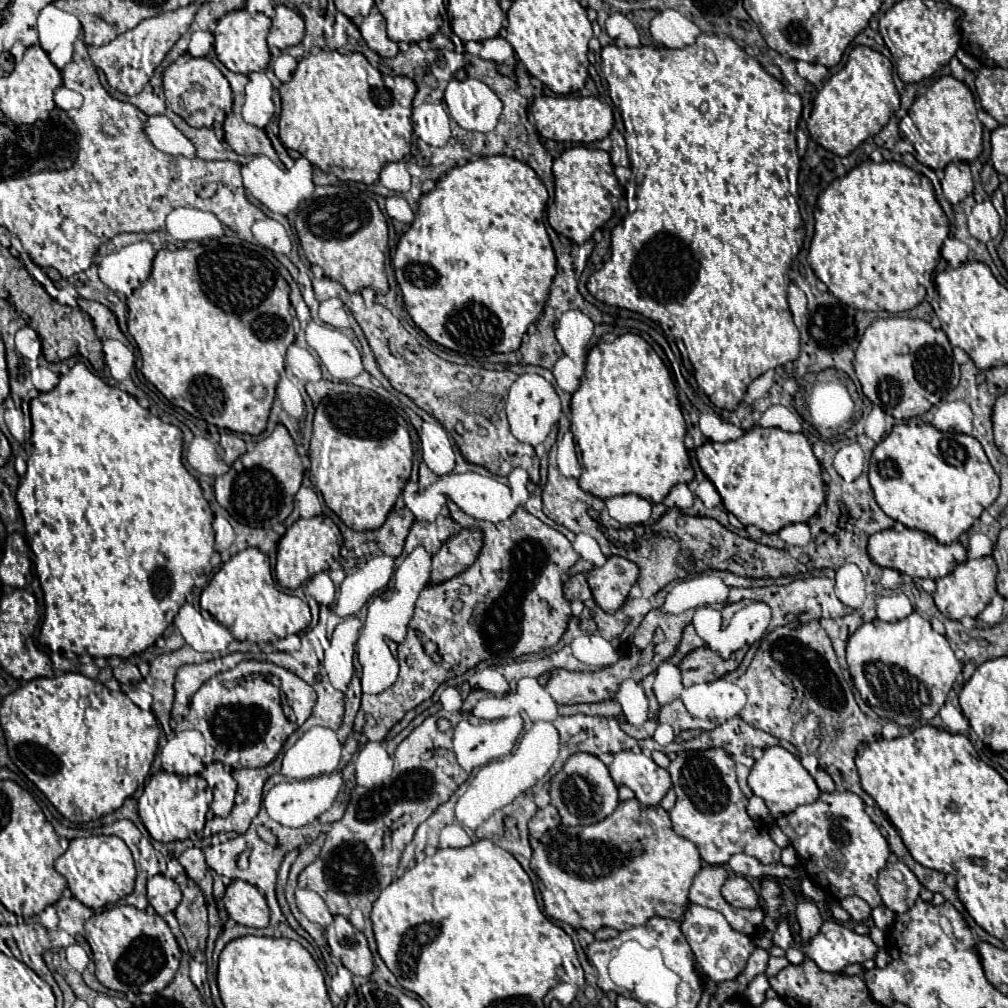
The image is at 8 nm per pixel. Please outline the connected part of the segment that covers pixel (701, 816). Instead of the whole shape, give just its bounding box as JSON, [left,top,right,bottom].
[670,748,780,864]

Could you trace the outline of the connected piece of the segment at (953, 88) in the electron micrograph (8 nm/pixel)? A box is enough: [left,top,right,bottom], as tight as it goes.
[899,76,984,170]

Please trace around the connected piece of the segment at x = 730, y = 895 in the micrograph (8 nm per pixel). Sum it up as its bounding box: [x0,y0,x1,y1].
[722,874,760,910]

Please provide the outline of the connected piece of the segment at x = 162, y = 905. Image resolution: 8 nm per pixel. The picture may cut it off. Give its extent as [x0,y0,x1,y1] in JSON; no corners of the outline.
[146,874,182,916]

